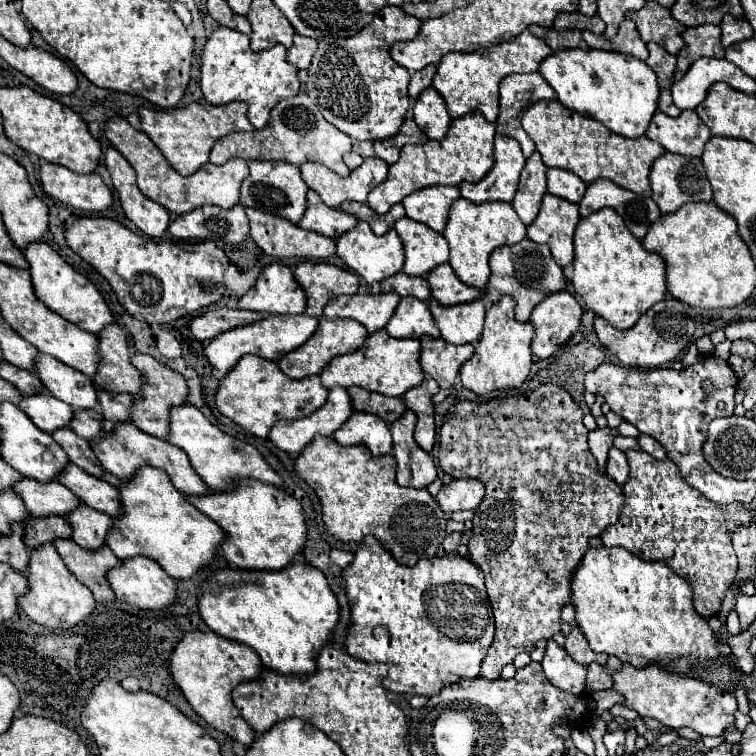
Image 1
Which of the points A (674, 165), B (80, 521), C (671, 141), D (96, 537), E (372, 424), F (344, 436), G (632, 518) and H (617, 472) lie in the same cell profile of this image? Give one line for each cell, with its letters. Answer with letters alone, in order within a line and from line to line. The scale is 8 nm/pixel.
A
B D
C
E F
G
H

